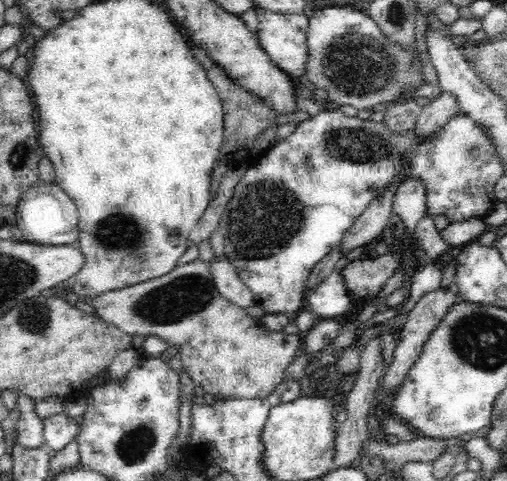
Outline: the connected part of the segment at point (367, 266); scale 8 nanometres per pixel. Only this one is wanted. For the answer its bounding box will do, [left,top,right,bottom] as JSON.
[342,249,406,298]

